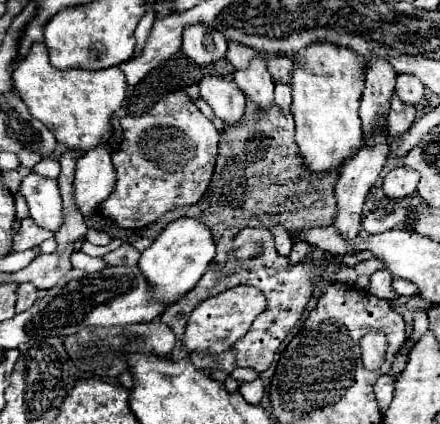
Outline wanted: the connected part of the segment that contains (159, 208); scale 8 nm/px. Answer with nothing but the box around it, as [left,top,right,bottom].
[99,92,219,228]

